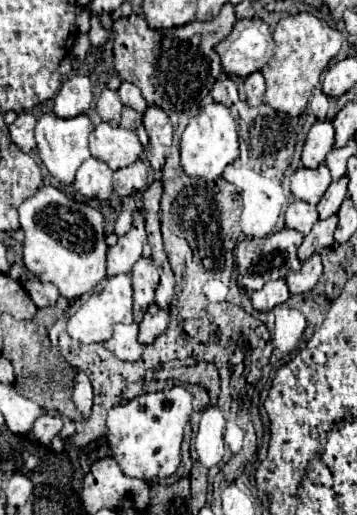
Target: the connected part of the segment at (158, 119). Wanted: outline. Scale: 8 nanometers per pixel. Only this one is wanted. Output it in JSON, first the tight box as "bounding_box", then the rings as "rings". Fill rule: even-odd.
{"bounding_box":[142,106,172,170],"rings":[[[148,106],[142,118],[144,118],[144,128],[150,136],[150,144],[146,146],[146,158],[150,160],[154,170],[160,170],[172,146],[170,118],[168,114],[164,114],[164,110],[160,110],[160,106]]]}

